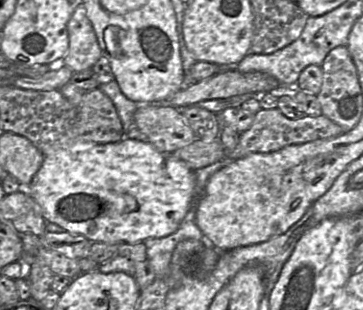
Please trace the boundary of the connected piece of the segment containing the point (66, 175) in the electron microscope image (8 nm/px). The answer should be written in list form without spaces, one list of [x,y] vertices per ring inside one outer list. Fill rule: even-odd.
[[[124,137],[115,143],[83,142],[46,153],[41,167],[35,174],[31,183],[22,188],[21,191],[28,192],[39,205],[43,218],[62,227],[72,234],[86,237],[90,242],[102,242],[107,244],[134,244],[144,242],[147,239],[162,238],[174,233],[186,216],[192,202],[196,199],[195,171],[189,168],[185,162],[175,158],[171,154],[158,151],[149,142],[138,141]]]

